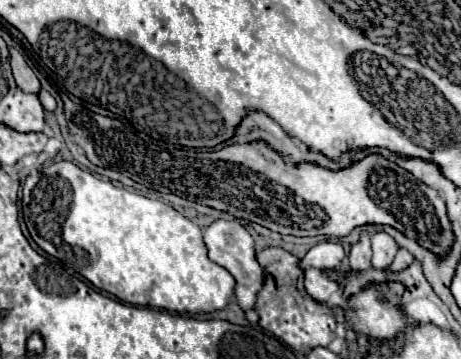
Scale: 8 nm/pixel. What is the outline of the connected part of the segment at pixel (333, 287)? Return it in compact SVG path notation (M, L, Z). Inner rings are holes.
M309 268L305 270L305 290L313 300L327 302L327 298L339 290L339 284L333 278L325 276L321 270Z

